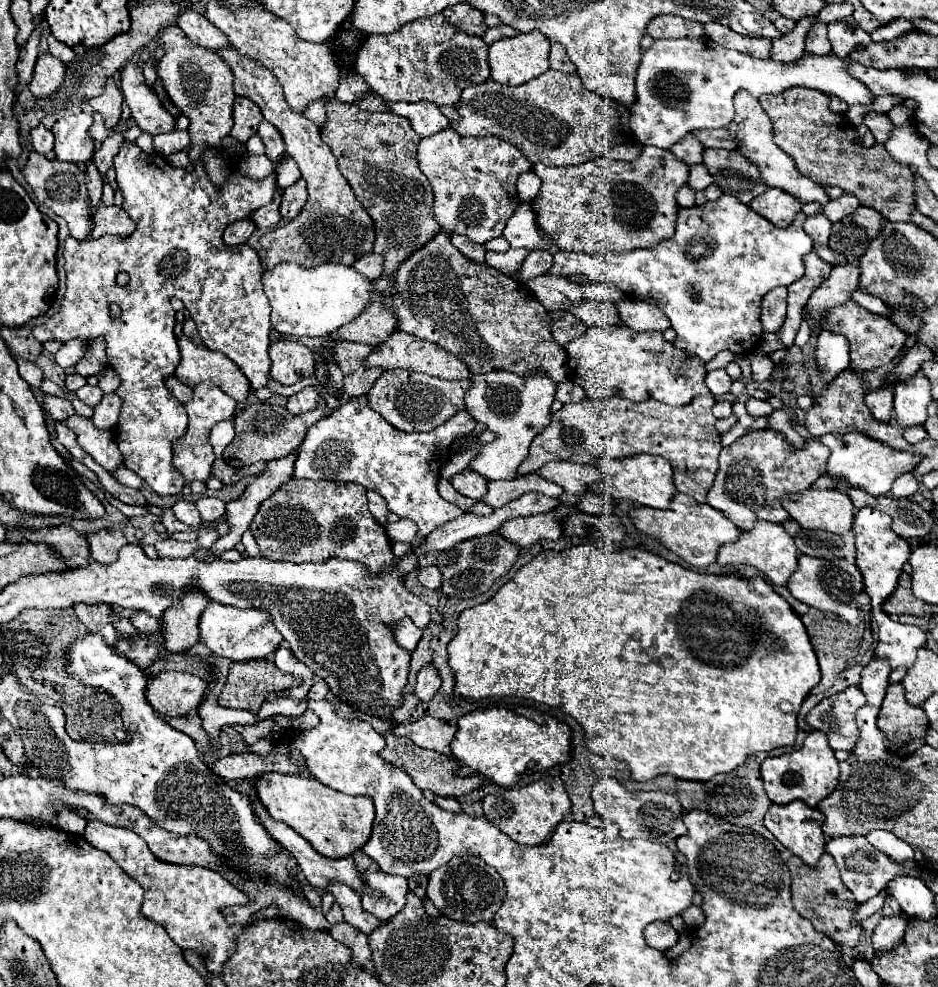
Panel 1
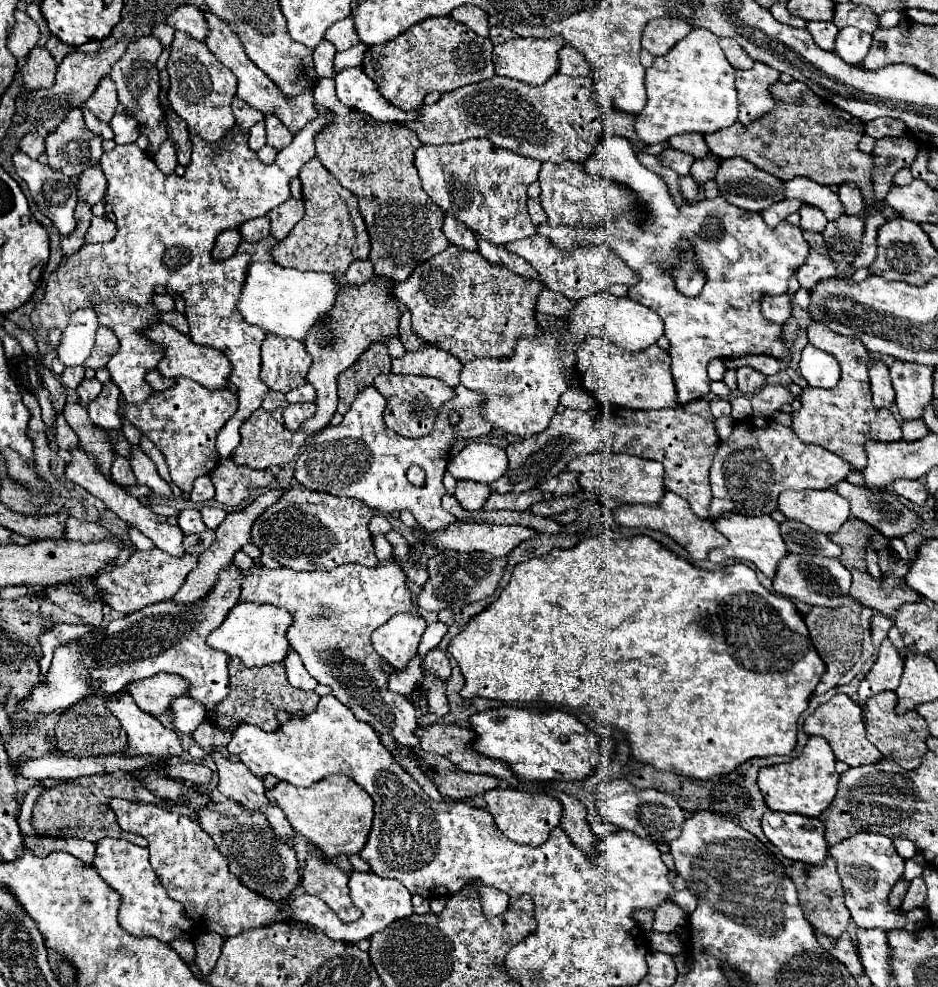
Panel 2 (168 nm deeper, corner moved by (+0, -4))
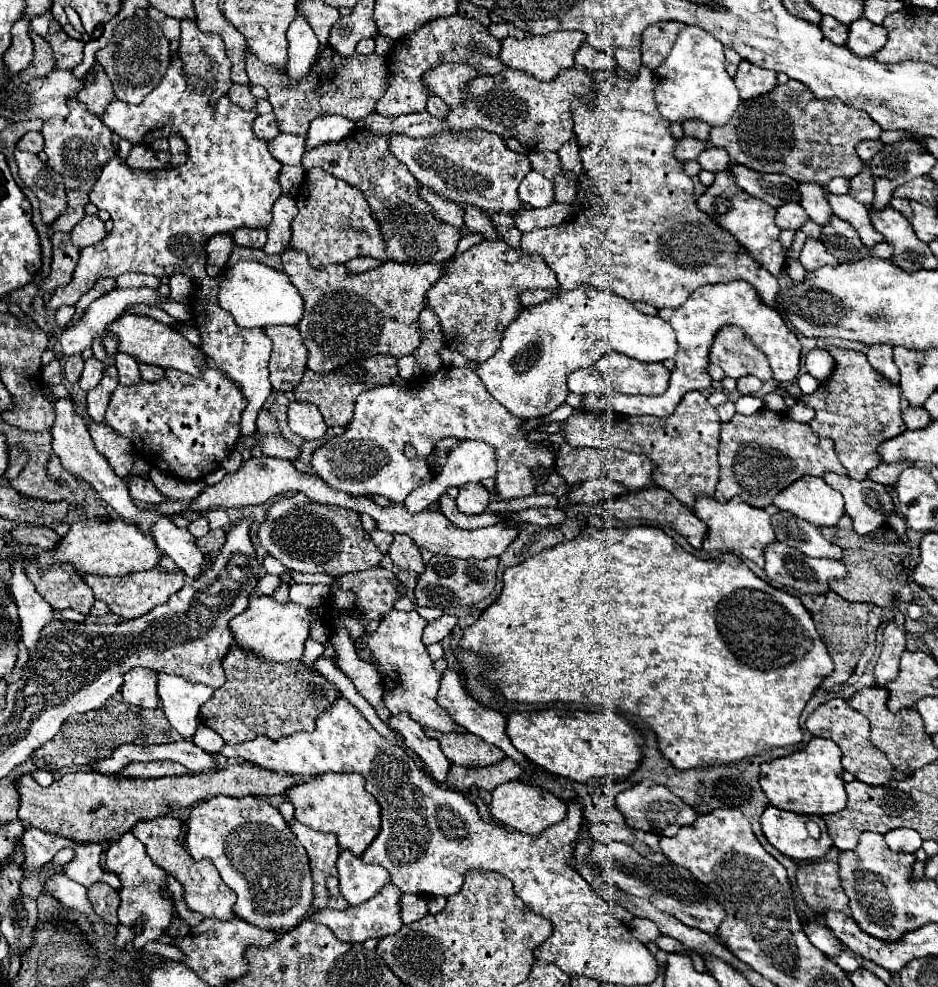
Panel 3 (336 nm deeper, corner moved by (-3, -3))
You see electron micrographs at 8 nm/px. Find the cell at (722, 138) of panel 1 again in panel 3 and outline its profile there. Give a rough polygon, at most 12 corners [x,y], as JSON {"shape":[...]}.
{"shape":[[797,80],[743,100],[709,142],[751,170],[853,178],[865,112]]}

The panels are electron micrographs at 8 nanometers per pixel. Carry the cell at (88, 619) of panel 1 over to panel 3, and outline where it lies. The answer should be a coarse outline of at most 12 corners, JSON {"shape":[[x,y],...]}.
{"shape":[[71,564],[25,574],[53,610],[89,614],[95,598]]}

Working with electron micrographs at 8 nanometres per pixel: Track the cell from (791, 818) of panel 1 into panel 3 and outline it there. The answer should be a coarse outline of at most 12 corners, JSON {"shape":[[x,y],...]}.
{"shape":[[767,806],[761,828],[769,844],[793,860],[823,858],[833,840],[823,818],[821,838],[809,816]]}

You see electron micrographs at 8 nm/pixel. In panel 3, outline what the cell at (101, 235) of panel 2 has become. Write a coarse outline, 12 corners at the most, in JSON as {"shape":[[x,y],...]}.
{"shape":[[83,216],[71,230],[77,248],[105,238],[105,224],[97,216]]}

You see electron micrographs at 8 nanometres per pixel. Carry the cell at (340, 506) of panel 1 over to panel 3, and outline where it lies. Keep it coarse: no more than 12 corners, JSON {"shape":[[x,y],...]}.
{"shape":[[283,496],[259,542],[293,572],[341,576],[383,552],[357,512]]}

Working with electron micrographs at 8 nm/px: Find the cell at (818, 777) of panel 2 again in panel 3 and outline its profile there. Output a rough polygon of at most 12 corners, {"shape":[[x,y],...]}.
{"shape":[[841,748],[763,762],[759,782],[775,808],[825,816],[847,804]]}

